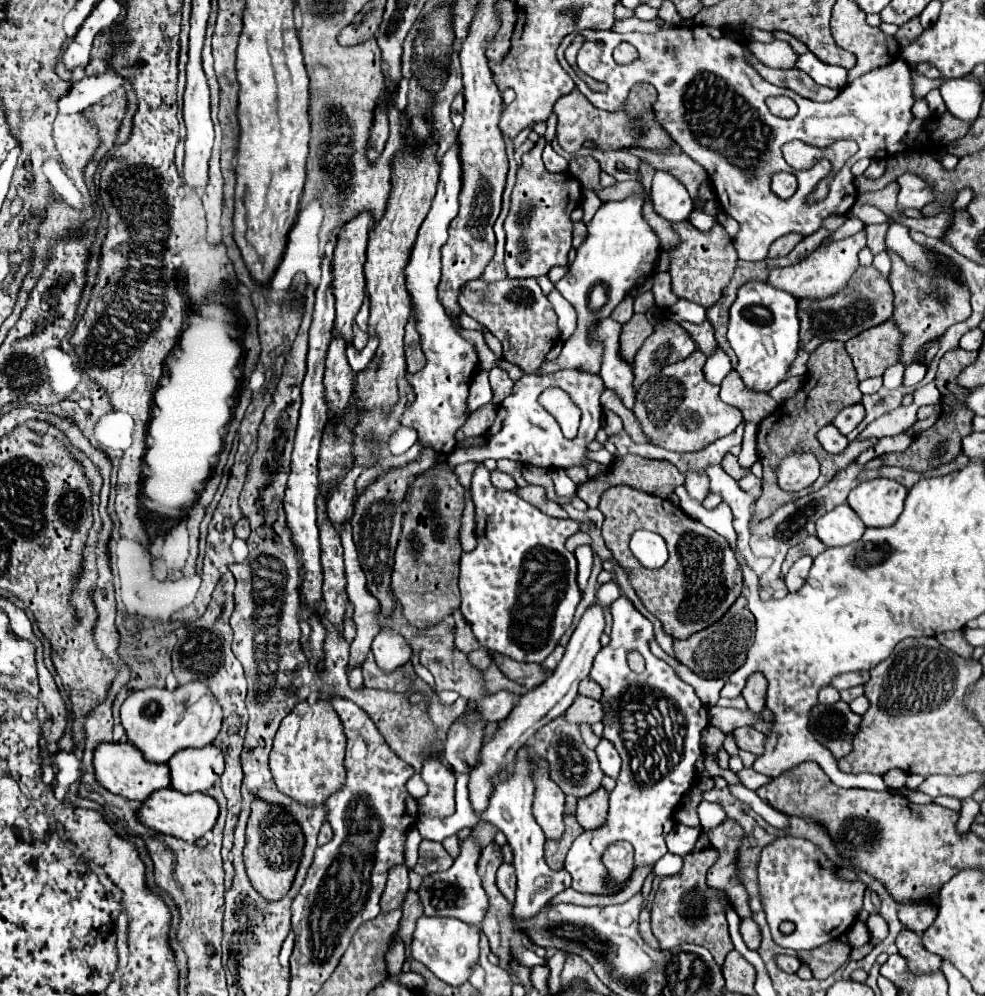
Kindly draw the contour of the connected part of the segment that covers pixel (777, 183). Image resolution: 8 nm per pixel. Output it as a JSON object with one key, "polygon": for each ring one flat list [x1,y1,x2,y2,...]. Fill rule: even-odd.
{"polygon":[[776,172,772,176,770,188,778,194,778,198,788,200,790,196,794,196,794,192,798,188,798,180,796,180,796,176,792,172]]}

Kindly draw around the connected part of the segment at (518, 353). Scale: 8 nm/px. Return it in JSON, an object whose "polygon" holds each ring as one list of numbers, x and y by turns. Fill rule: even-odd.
{"polygon":[[480,278,470,280,470,284,462,286,458,304,468,316,486,326,502,342,502,358,506,362,512,362,524,374,540,374,544,356,558,342,558,324,552,304,534,278,504,278,490,284]]}

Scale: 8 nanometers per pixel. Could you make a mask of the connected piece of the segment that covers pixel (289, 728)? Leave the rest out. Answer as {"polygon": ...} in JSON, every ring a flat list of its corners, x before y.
{"polygon":[[318,700,314,706,308,702,296,704,294,710,282,720,280,730,274,738,274,748,270,752,270,770,276,786,286,796,298,800,306,806,318,806,334,790,342,788,346,780,344,770,344,750,346,736,342,732,340,718,334,716,330,700]]}

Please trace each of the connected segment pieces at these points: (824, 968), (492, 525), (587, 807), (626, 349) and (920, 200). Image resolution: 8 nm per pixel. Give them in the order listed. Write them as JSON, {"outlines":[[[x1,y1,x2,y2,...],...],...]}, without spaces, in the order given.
{"outlines":[[[834,940,834,942,828,942,824,948,820,946,818,950,800,952,798,958,810,966,816,980,824,980,848,960,850,950,852,950,850,946,842,944,840,940]],[[478,464,476,470,474,470,474,476,472,476,472,484,470,484,470,498,476,506,476,514,474,514,474,522,476,522,476,538,478,538,478,546,474,552,470,554,462,554,462,562,460,562,460,596,462,596,462,614,464,618,468,620,468,624,472,626,472,632,476,636,476,640,484,646,484,648,490,648,490,650,496,650,496,652,502,652,504,656,510,656,518,662,544,662,546,656,556,648,560,636,566,632,566,628,572,624,572,618,574,618,574,610,576,610,576,604,580,602,582,594,580,594,580,588,576,584,576,558,572,552,566,550,564,542,568,536,576,534,580,530,580,522,574,522,574,520,558,520,558,518,550,518,546,514,542,514,536,506,528,504,526,500,522,500,514,490,510,492,504,492,504,490,498,490,492,486,490,482,490,470,484,466,484,464]],[[604,788,596,790,592,796,578,800,578,824,584,830,596,830,606,824,606,812,608,812,608,792]],[[634,314,632,320,622,326,622,334,620,334,622,360,630,360,632,362,636,352,644,344,644,340,652,334,652,330,654,330,654,326,646,320,644,314]],[[906,172,904,176,898,178,898,184,900,184,900,194,897,196,898,208,922,210,934,198,932,188,924,180,920,180,918,174]]]}

